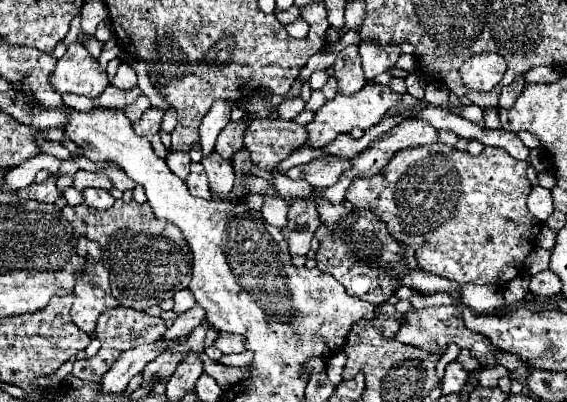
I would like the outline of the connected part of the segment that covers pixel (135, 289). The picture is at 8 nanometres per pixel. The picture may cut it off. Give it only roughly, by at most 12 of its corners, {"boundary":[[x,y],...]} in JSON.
{"boundary":[[148,203],[66,205],[96,241],[122,307],[144,311],[192,277],[180,229]]}

